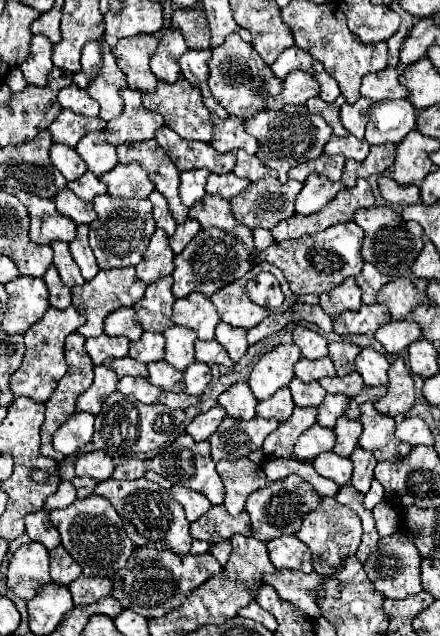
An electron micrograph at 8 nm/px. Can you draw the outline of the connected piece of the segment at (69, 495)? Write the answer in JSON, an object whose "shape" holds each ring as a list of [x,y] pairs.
{"shape":[[[60,482],[58,492],[52,494],[52,496],[48,496],[48,500],[44,502],[44,508],[48,508],[48,512],[50,512],[50,510],[56,510],[56,508],[68,506],[68,504],[72,504],[74,500],[76,500],[76,490],[74,490],[74,486],[72,486],[70,482]]]}

